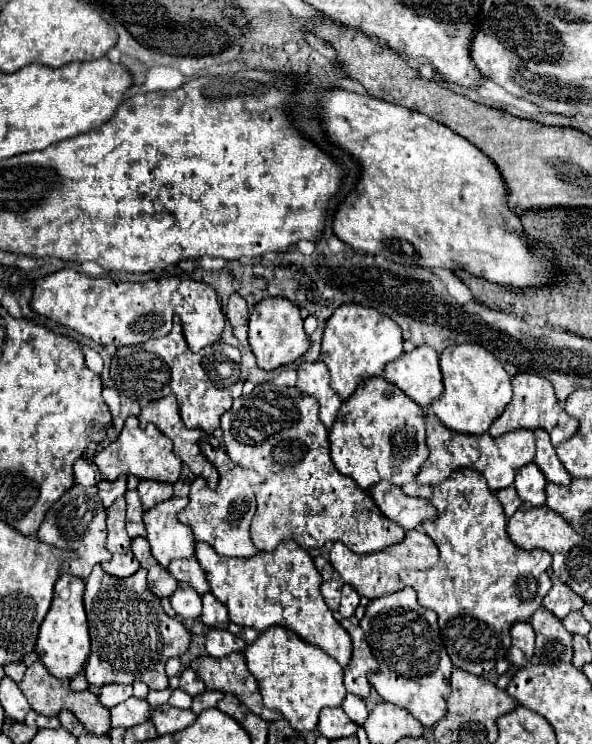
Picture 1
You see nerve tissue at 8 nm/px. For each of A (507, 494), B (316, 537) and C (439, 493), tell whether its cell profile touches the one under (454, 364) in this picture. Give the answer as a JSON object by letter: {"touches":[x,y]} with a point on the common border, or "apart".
{"A":"apart","B":"apart","C":"apart"}

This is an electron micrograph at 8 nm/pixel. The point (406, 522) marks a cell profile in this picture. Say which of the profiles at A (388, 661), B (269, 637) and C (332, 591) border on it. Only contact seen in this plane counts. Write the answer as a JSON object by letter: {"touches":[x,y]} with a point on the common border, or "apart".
{"A":"apart","B":"apart","C":"apart"}

